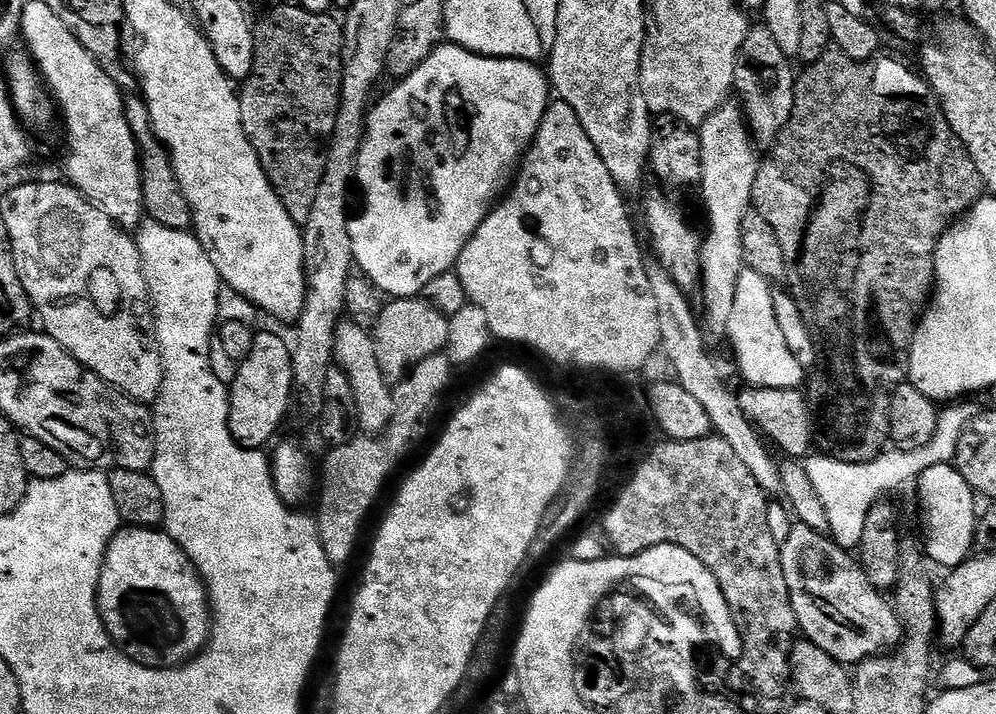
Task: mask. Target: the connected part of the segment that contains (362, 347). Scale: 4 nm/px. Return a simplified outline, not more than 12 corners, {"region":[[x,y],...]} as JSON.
{"region":[[336,329],[335,359],[349,376],[360,432],[379,434],[396,409],[374,336]]}

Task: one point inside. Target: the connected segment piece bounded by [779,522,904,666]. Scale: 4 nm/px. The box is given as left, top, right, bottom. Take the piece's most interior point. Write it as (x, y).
(837, 608)

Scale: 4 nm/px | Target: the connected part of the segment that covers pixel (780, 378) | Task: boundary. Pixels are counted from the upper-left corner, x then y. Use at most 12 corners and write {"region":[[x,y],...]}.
{"region":[[744,267],[726,329],[744,384],[800,388],[767,275]]}

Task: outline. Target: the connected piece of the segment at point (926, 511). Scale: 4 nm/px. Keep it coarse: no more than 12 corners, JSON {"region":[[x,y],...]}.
{"region":[[955,463],[930,466],[920,491],[924,548],[944,570],[976,542],[977,493]]}

